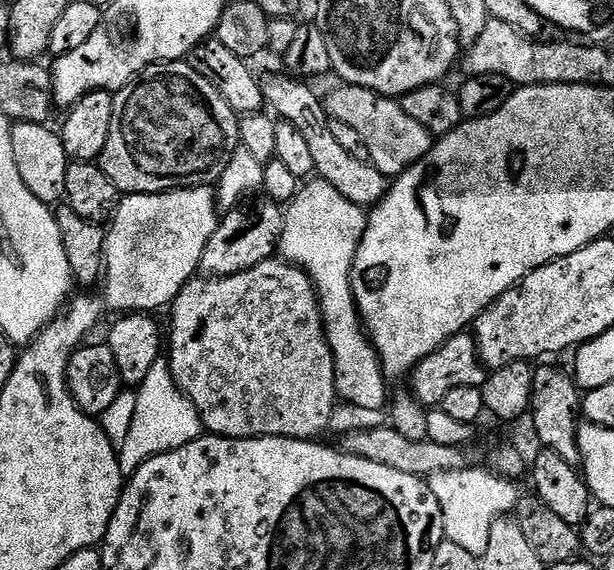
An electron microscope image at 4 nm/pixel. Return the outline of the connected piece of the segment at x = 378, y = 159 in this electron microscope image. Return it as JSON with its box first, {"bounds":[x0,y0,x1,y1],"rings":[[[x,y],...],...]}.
{"bounds":[326,86,434,177],"rings":[[[339,86],[329,93],[328,99],[326,95],[326,110],[331,118],[350,125],[362,137],[369,150],[371,166],[377,167],[386,176],[395,177],[426,157],[432,148],[434,136],[422,129],[414,117],[406,117],[395,98],[375,95],[365,87]]]}

